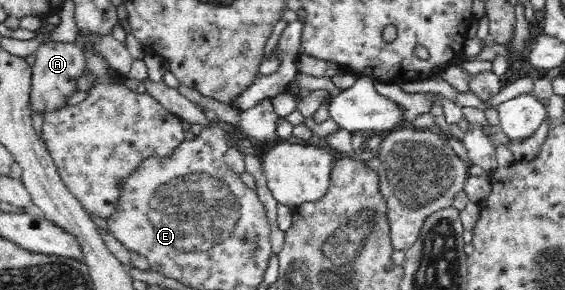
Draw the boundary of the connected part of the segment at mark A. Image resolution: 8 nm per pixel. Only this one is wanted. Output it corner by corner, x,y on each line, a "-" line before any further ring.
75,42
42,43
36,50
35,63
32,66
31,82
31,112
40,110
43,114
64,107
67,97
75,92
76,80
83,76
86,69
85,55
81,47

